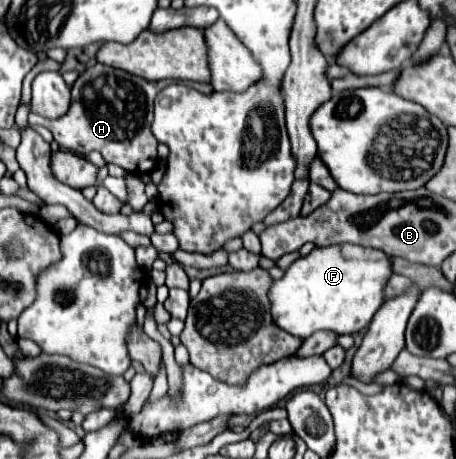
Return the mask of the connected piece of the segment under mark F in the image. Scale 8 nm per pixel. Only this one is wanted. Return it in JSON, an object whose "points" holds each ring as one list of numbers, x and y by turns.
{"points":[[353,243,315,247,309,255,299,257,285,273,283,279,275,281,271,287,271,315,273,321,287,333,307,339,311,333,321,329,331,329,339,335,357,333,367,327,385,301,385,285,393,275,393,257,371,247,361,247]]}

